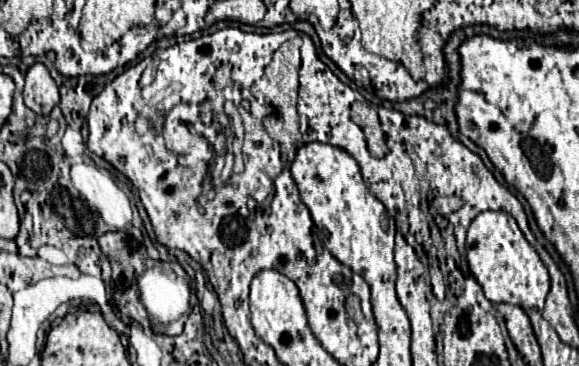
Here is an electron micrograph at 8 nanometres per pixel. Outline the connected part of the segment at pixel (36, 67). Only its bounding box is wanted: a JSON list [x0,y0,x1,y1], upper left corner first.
[24,63,58,115]

